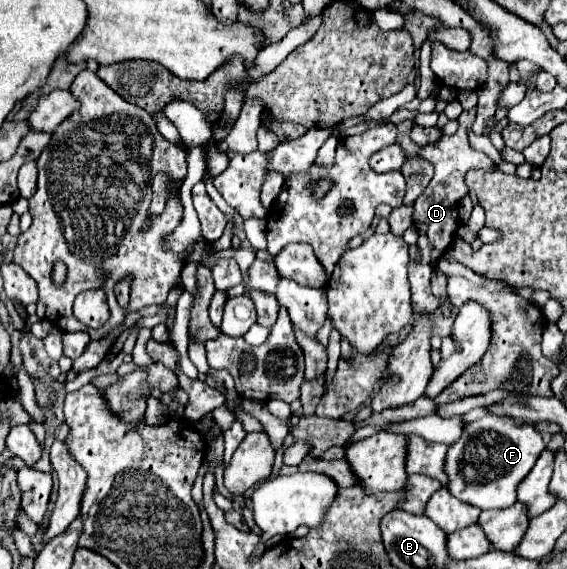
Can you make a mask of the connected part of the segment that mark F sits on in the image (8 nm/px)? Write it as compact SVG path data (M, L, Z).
M486 414L464 426L462 436L448 448L444 472L448 476L448 492L480 510L508 508L516 502L516 486L520 478L532 470L538 456L546 448L534 426L516 426L510 418L492 418Z

